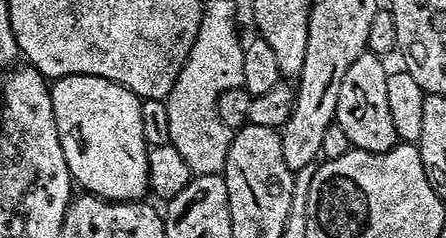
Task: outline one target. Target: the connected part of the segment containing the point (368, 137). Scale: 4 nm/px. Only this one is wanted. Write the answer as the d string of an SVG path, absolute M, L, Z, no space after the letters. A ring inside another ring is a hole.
M369 50L362 52L356 62L348 66L344 82L340 82L340 98L336 102L334 118L359 152L387 152L399 143L392 113L388 110L388 68L382 62L381 55L374 55Z

